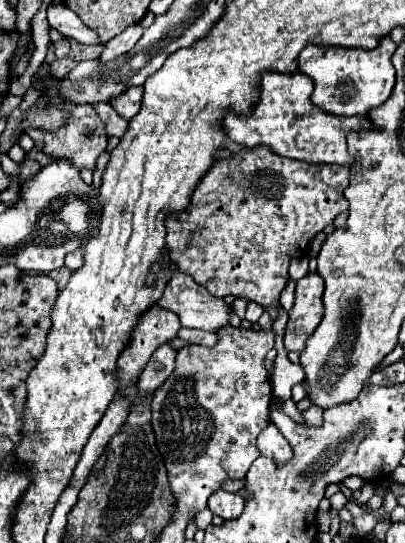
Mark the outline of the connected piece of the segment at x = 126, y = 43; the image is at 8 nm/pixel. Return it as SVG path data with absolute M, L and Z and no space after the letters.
M139 23L129 27L129 29L125 29L123 33L119 33L117 37L113 37L111 41L105 43L105 49L103 49L99 59L103 63L107 63L107 61L117 59L119 55L125 55L127 51L131 51L135 47L135 43L141 39L141 35L143 35L143 27Z

